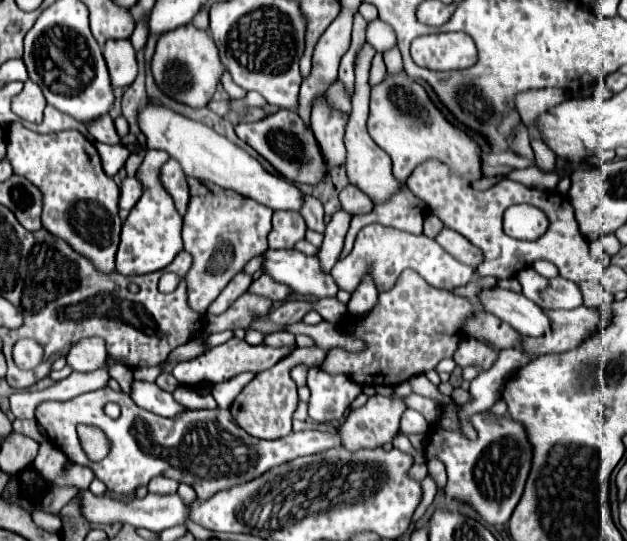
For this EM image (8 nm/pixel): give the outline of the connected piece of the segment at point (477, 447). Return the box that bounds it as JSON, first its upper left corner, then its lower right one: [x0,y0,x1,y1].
[408,375,532,525]

